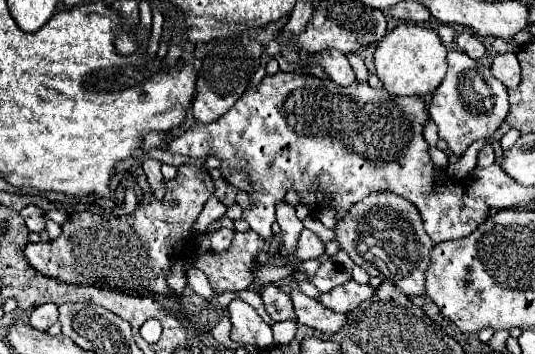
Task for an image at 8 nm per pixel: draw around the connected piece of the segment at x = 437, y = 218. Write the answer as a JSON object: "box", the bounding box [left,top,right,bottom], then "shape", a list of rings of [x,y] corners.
{"box":[141,71,489,243],"shape":[[[277,71],[275,75],[265,75],[259,85],[247,89],[247,93],[243,93],[243,97],[217,121],[209,125],[195,123],[183,135],[171,137],[171,141],[165,141],[165,133],[151,131],[145,135],[141,145],[143,149],[165,149],[187,157],[213,155],[221,159],[219,171],[223,179],[249,195],[251,207],[243,211],[243,219],[263,239],[273,235],[275,201],[283,199],[289,189],[299,193],[301,203],[313,215],[317,215],[321,205],[333,205],[339,219],[347,213],[347,207],[369,193],[393,191],[415,203],[421,211],[427,235],[435,243],[441,243],[471,235],[471,231],[487,219],[489,207],[483,199],[471,199],[463,183],[437,183],[439,177],[433,171],[433,161],[427,153],[429,145],[423,137],[427,119],[427,109],[419,97],[391,97],[385,89],[377,91],[369,83],[359,81],[343,89],[333,81],[317,79],[313,75]]]}

